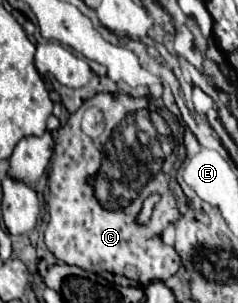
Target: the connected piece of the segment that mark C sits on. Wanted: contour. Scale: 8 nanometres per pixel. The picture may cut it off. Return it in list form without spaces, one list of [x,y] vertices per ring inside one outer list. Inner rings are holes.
[[[99,93],[85,101],[67,121],[65,127],[61,127],[57,133],[55,133],[55,157],[51,161],[51,171],[49,171],[49,225],[45,229],[45,245],[47,249],[63,263],[67,265],[77,265],[85,271],[93,271],[117,285],[131,285],[131,287],[147,287],[149,283],[153,281],[167,281],[169,277],[173,277],[177,273],[177,269],[181,267],[181,259],[179,255],[175,253],[173,247],[165,245],[163,239],[161,239],[161,233],[167,229],[167,225],[171,221],[177,221],[185,211],[187,211],[187,203],[185,203],[185,195],[183,191],[179,189],[177,181],[175,181],[175,169],[171,163],[167,163],[161,173],[157,177],[151,179],[151,183],[147,183],[147,187],[143,189],[140,195],[125,209],[121,211],[107,211],[103,209],[95,195],[93,195],[93,187],[87,183],[89,177],[93,177],[99,169],[99,163],[103,159],[103,153],[101,153],[101,147],[103,143],[110,138],[113,127],[121,123],[121,119],[126,116],[126,113],[138,111],[144,108],[148,108],[149,101],[147,98],[134,98],[122,93]],[[149,195],[161,195],[161,201],[153,207],[153,215],[149,219],[149,223],[141,225],[137,223],[137,215],[141,213],[141,205],[143,201],[149,197]]]

